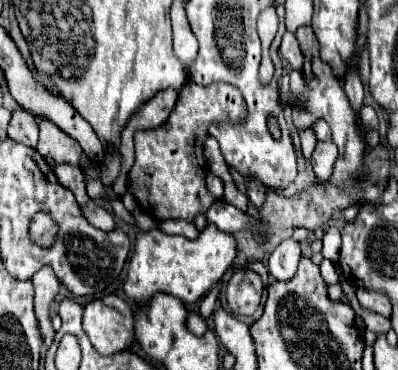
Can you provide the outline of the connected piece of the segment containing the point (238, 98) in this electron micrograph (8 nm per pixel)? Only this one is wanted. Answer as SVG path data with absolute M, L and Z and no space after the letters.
M186 83L182 87L182 99L170 113L170 117L156 129L136 131L136 161L128 173L126 187L136 199L136 203L158 219L184 219L194 221L198 213L204 213L216 197L206 189L206 159L202 155L204 141L208 137L208 127L212 121L242 119L244 99L239 89L226 83L218 85L196 85Z

